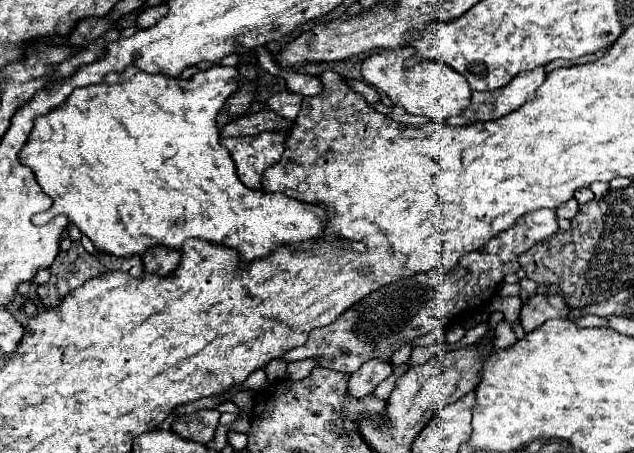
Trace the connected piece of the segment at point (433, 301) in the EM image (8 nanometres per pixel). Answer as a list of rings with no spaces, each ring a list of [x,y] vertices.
[[[551,209],[533,211],[533,215],[523,215],[509,231],[503,231],[497,241],[493,241],[493,249],[483,247],[467,257],[467,261],[475,261],[475,265],[467,265],[467,269],[461,269],[463,279],[455,279],[455,269],[451,271],[427,271],[419,273],[415,277],[407,277],[399,283],[391,283],[371,295],[367,295],[363,301],[353,305],[349,311],[345,311],[335,323],[313,329],[309,333],[309,339],[305,345],[295,347],[283,355],[285,361],[299,361],[307,357],[319,359],[321,367],[333,369],[333,371],[345,371],[353,373],[357,371],[365,361],[373,357],[391,357],[395,349],[399,349],[403,343],[411,343],[413,339],[439,329],[447,323],[447,317],[459,315],[467,307],[481,305],[487,301],[495,287],[501,285],[503,277],[507,273],[519,271],[519,255],[531,249],[539,241],[551,239],[559,231],[557,225],[557,213]]]

